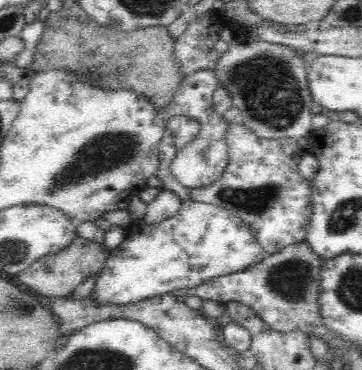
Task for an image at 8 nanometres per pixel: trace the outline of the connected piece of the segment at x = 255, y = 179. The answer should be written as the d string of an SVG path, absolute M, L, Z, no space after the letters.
M174 116L166 122L159 141L159 162L155 171L162 189L171 191L183 202L224 206L250 226L268 256L304 241L309 222L310 194L309 183L297 168L298 160L305 152L298 147L296 139L260 139L241 121L232 121L221 137L225 143L226 168L219 180L208 187L187 188L172 175L170 166L178 150L194 139L197 127L198 122L186 116Z

